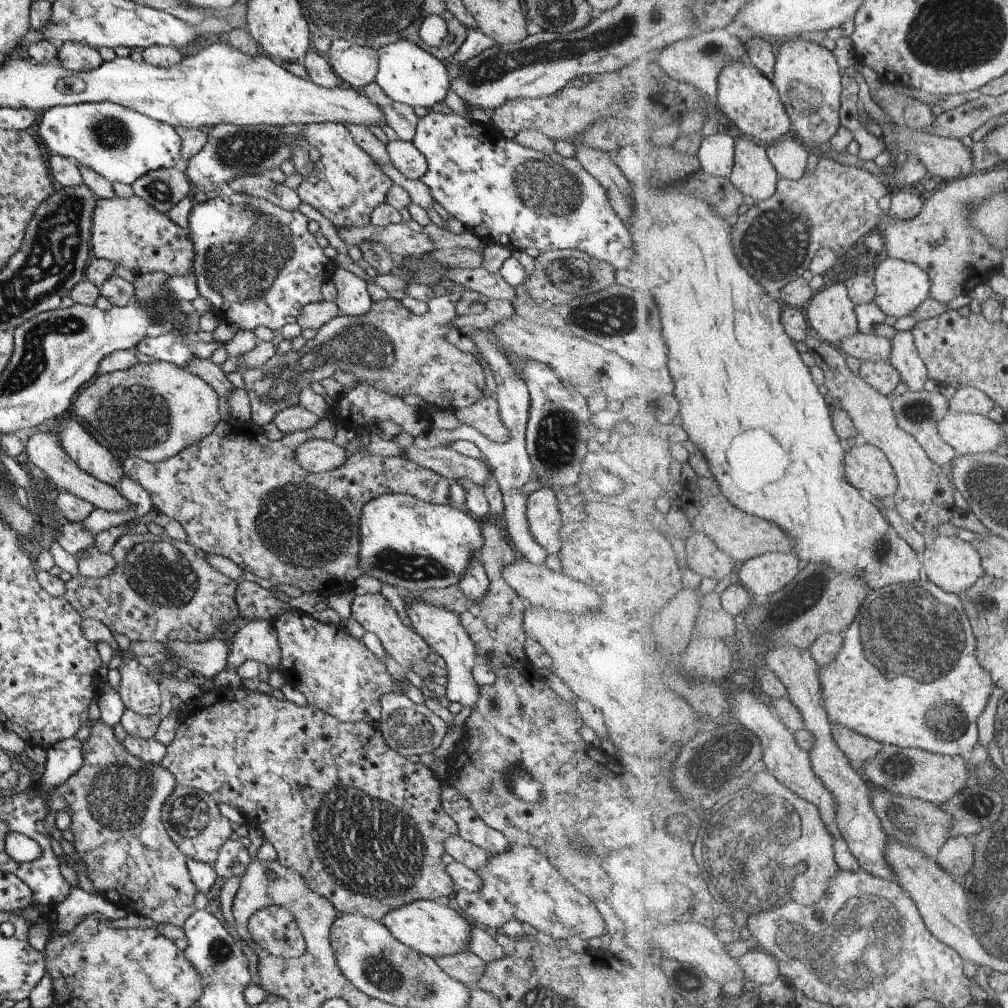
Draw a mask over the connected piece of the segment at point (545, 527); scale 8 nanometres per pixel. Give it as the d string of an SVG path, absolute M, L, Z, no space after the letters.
M541 487L526 496L525 506L529 534L547 555L556 555L560 549L562 524L555 492Z

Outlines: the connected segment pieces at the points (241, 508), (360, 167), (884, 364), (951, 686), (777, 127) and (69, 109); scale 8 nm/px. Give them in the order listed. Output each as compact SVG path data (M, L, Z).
M322 417L319 418L317 424L310 429L304 431L295 431L286 435L283 435L279 440L270 441L263 435L261 430L253 424L244 424L236 422L235 424L229 424L229 422L219 421L213 432L208 434L205 438L199 440L199 442L193 443L188 447L182 448L173 456L166 458L165 460L148 463L143 459L128 456L122 463L122 474L134 480L140 487L143 487L150 496L152 502L152 508L158 512L162 512L165 516L173 518L175 522L181 525L181 528L185 531L183 533L184 542L189 543L193 548L202 550L207 555L225 556L236 564L243 572L250 572L253 576L261 578L261 580L268 580L271 585L278 584L291 584L297 588L300 588L302 592L317 592L323 597L328 597L332 594L339 594L349 590L352 586L352 581L358 576L363 576L363 569L358 565L359 554L359 517L361 509L366 502L391 493L401 493L402 495L411 495L423 502L449 505L449 485L450 482L440 474L435 474L432 470L424 469L414 462L399 457L382 457L376 455L369 455L362 450L347 457L347 460L340 466L330 471L321 471L318 473L310 473L305 469L302 469L296 458L294 457L294 451L296 448L303 444L305 441L311 439L326 439L331 440L335 434L334 424L329 420Z
M309 123L300 125L299 130L303 140L317 148L320 158L294 189L301 202L318 210L334 227L369 225L370 212L385 203L392 180L353 142L345 125Z
M865 361L861 363L859 375L875 390L888 396L902 380L901 373L890 361Z
M929 578L896 585L877 587L871 590L861 607L858 617L843 633L844 645L838 657L828 665L820 667L820 681L825 708L828 710L833 725L843 725L859 734L875 739L885 745L897 745L901 748L917 748L942 755L969 754L977 742L977 717L985 710L987 700L993 692L992 674L980 663L977 650L977 639L964 602L957 593L948 593Z
M749 54L725 65L720 72L717 106L726 122L733 122L743 134L761 142L775 143L793 134L792 119L780 90L773 79L752 63Z
M116 103L54 106L41 115L37 130L49 152L94 170L110 183L130 185L142 174L173 167L180 159L180 138L175 128Z

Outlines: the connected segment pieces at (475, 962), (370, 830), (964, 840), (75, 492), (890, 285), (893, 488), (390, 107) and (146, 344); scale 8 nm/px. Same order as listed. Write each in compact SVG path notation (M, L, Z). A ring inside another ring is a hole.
M469 950L448 957L436 958L434 963L449 978L467 987L473 987L477 979L483 974L486 965L483 960Z
M210 690L202 693L197 699L184 703L185 708L175 725L174 738L166 746L166 753L159 762L173 775L177 785L202 790L217 804L227 804L235 808L247 824L261 830L263 840L269 842L275 850L275 860L303 877L312 891L326 898L334 906L337 914L353 913L379 921L385 913L394 908L421 899L433 901L439 896L449 896L455 891L451 878L445 872L441 854L444 852L444 840L449 835L457 835L457 827L440 805L442 787L429 767L422 763L414 764L407 757L389 748L380 731L375 728L376 725L363 722L343 724L311 705L297 706L291 701L277 700L270 694L258 691L249 690L249 694L249 700L237 702L225 698L219 690Z
M965 835L951 836L942 846L936 860L941 868L949 871L954 877L965 876L976 866L976 848L973 839Z
M41 430L31 435L25 442L25 454L31 467L43 478L53 482L59 489L70 492L73 496L88 502L95 509L108 513L127 513L128 502L125 500L117 486L111 486L97 480L94 476L83 472L70 458L62 451L58 443L57 435Z
M887 256L881 262L874 274L877 294L874 301L886 312L895 318L903 318L913 314L921 303L930 297L930 276L919 265Z
M858 440L851 448L846 447L845 470L848 481L869 497L889 498L895 496L900 489L900 482L890 458L884 450L871 443Z
M374 80L364 86L364 95L383 111L385 124L402 141L410 141L413 138L417 118L411 107L391 100Z
M173 333L144 336L134 347L137 352L151 356L155 361L165 361L183 368L186 368L186 362L191 357L208 359L213 349L217 348L215 342L203 344L195 336L183 337Z

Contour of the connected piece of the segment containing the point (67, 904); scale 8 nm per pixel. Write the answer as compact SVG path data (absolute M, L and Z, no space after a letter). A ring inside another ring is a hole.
M70 887L67 896L55 906L56 931L70 931L85 915L99 913L106 920L125 918L127 912L121 906L115 906L101 895L90 895L79 887Z

